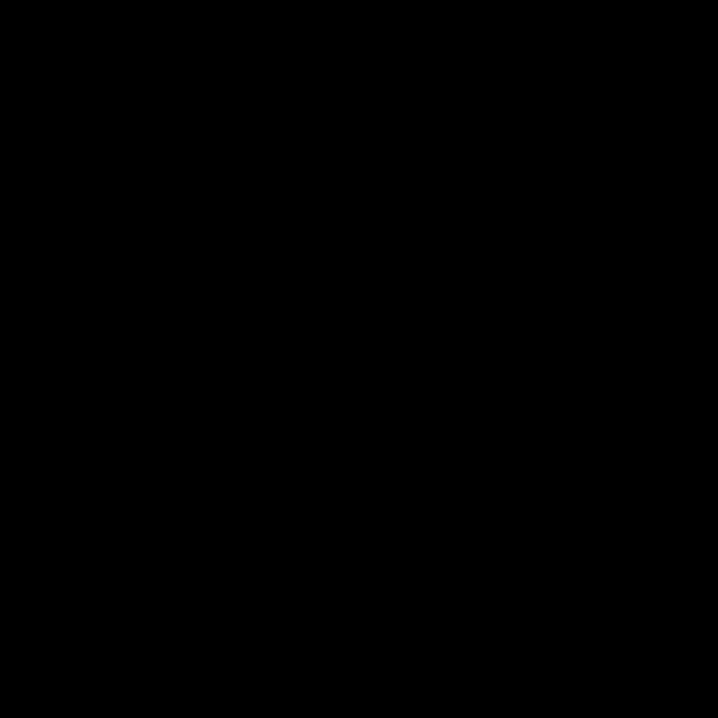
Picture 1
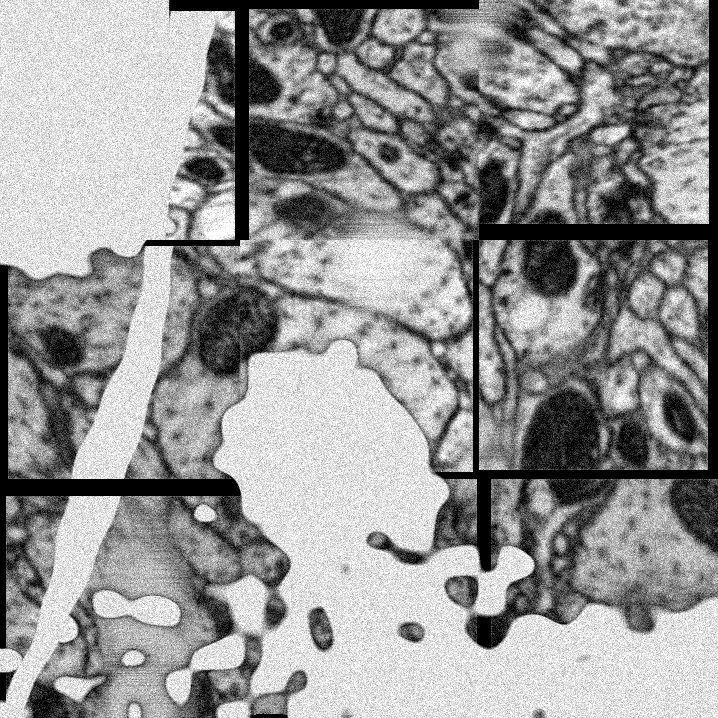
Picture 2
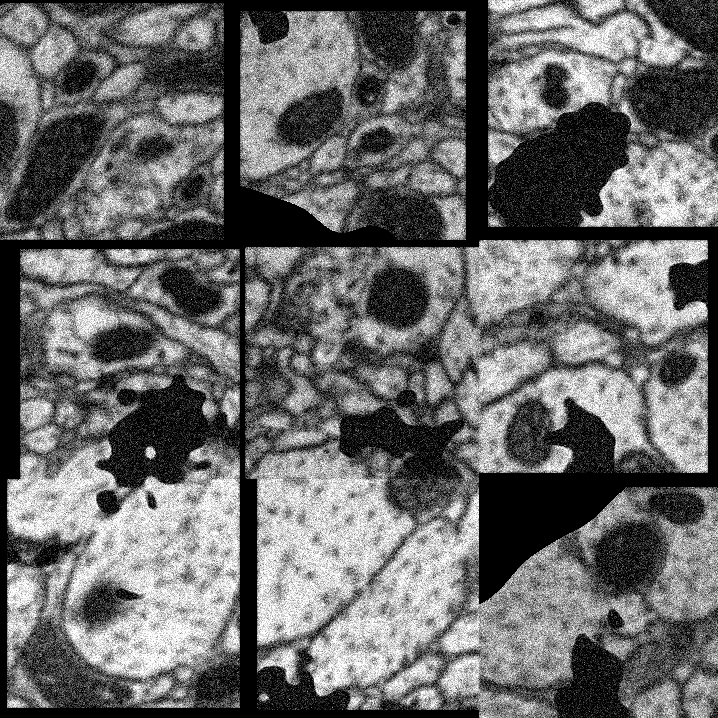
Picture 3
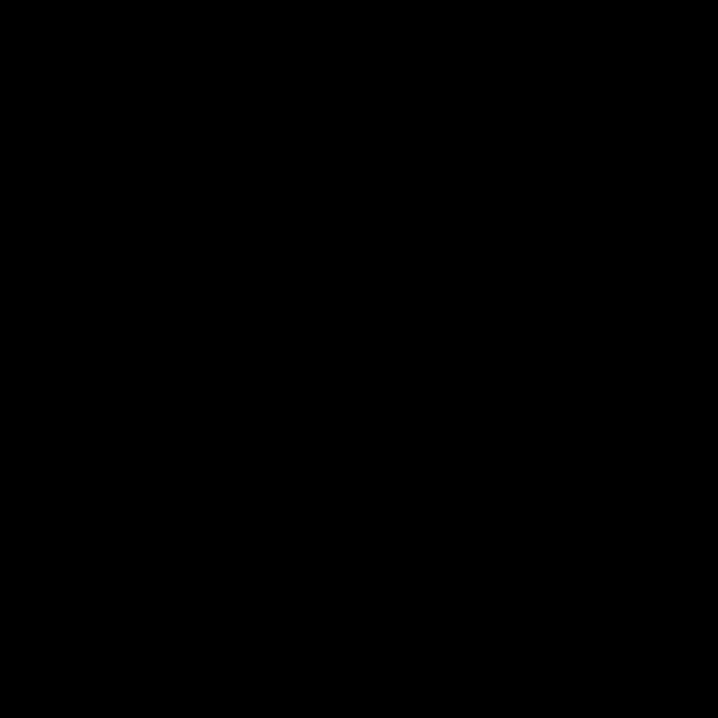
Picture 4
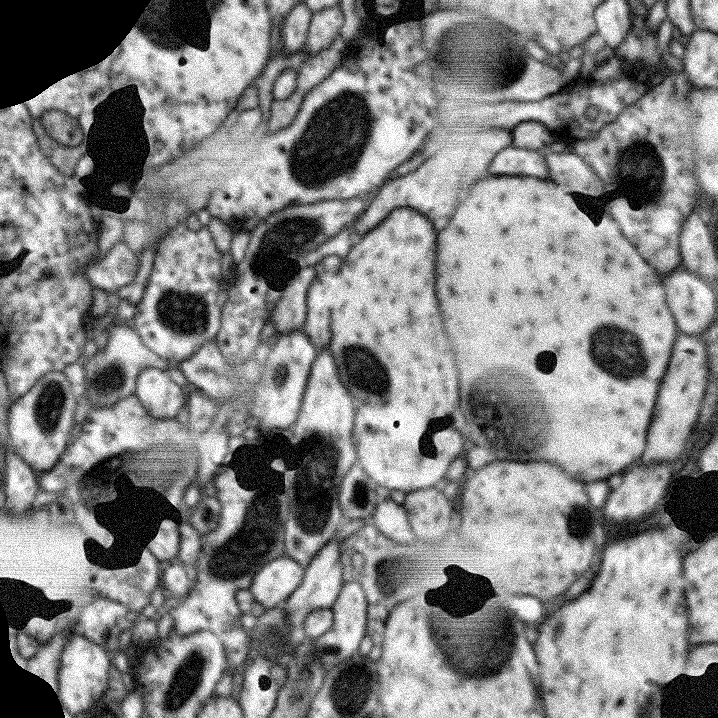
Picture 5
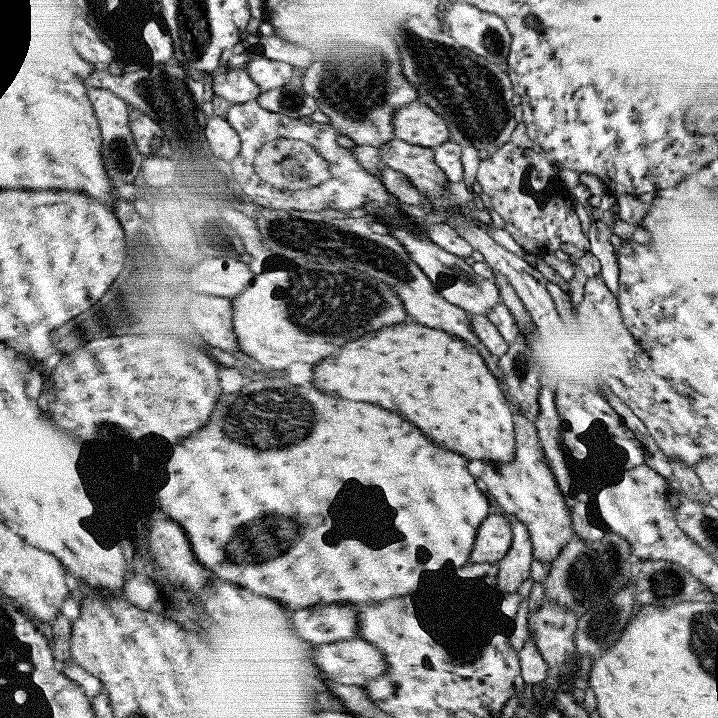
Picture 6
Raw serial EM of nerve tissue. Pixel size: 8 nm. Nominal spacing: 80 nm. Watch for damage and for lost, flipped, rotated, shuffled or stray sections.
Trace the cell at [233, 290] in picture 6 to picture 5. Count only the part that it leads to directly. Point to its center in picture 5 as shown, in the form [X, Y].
[390, 517]

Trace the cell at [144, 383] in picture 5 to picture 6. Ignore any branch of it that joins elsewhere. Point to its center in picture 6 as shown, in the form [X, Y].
[419, 125]

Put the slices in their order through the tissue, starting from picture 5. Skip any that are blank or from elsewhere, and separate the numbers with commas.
5, 2, 3, 6

